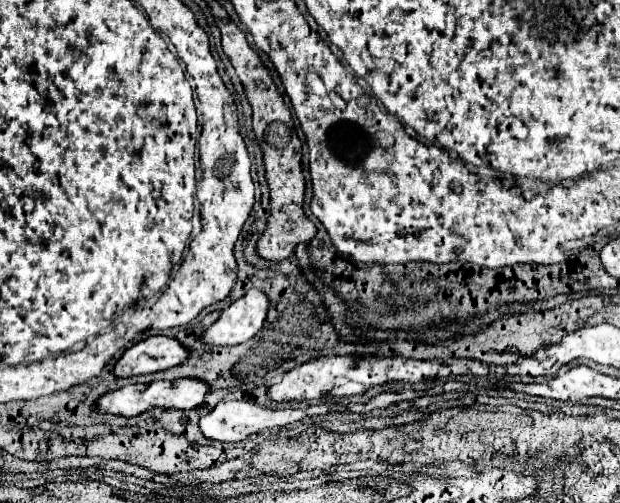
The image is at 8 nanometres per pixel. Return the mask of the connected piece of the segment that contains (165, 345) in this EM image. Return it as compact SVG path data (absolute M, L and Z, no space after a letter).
M149 337L139 341L115 365L117 377L133 377L165 371L169 367L177 367L189 359L189 351L185 351L183 343L175 337Z

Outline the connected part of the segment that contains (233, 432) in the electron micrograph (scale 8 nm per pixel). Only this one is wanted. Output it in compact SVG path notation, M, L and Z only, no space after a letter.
M241 399L241 401L227 401L227 403L219 403L211 413L207 413L199 425L201 425L201 433L207 437L207 439L213 439L213 441L223 441L223 443L239 443L243 439L247 439L249 435L253 433L259 433L263 429L271 429L273 427L285 427L289 423L295 423L303 417L314 416L313 413L325 413L329 411L329 403L326 404L312 404L303 409L291 409L291 407L279 407L279 409L271 409L271 407L261 407L259 403L255 401L247 401L247 399Z

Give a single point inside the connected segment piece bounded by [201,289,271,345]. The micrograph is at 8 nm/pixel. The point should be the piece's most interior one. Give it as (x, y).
(243, 319)

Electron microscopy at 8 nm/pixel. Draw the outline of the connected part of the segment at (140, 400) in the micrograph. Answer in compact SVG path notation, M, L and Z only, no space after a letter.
M175 379L175 381L157 381L157 383L145 383L145 385L127 385L123 389L103 395L97 401L97 407L99 407L99 411L113 413L113 415L125 415L125 417L139 415L153 405L173 407L173 409L195 409L203 403L203 399L207 397L209 391L211 391L211 387L207 383L201 383L201 379Z

